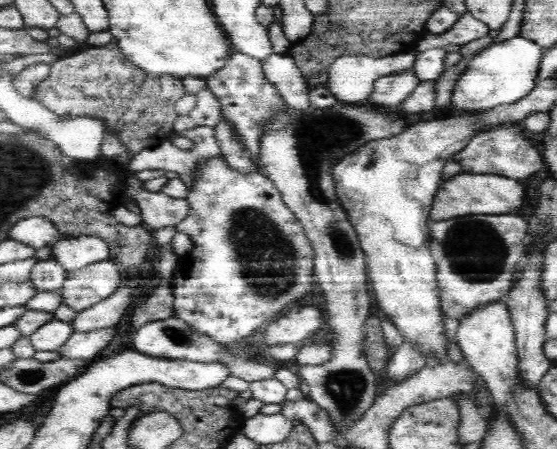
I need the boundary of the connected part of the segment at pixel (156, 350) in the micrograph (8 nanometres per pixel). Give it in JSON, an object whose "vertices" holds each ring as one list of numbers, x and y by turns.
{"vertices":[[171,317,162,321,149,322,140,326,133,332,133,348,136,352,142,352,155,356,156,358,187,360,197,363,219,363,229,369,229,373,237,378,243,378,247,382,255,382,257,379,273,378,277,369,248,360,245,355,238,355,231,346,223,346,221,343,207,337,199,330,189,325,189,323,177,318]]}

